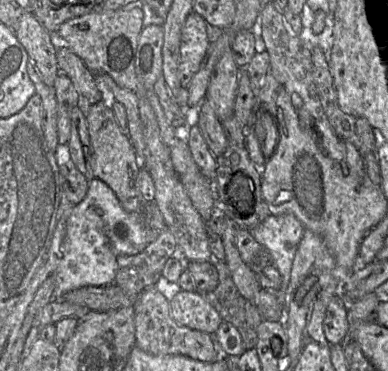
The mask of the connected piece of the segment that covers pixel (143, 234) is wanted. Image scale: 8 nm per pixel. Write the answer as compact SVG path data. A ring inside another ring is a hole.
M91 178L85 198L75 205L67 219L66 231L61 243L61 258L53 272L55 287L53 299L60 299L65 293L85 286L108 286L114 284L118 270L118 255L133 256L142 252L149 244L147 228L143 224L142 212L130 213L124 210L114 192L101 180ZM103 226L106 234L101 232Z

